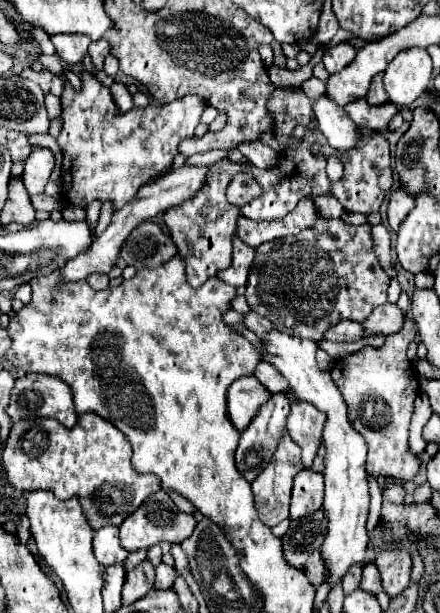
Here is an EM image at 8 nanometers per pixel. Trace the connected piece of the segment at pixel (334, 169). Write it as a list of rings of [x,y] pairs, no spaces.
[[[331,156],[327,160],[326,172],[331,181],[339,180],[343,175],[343,164],[336,156]]]

